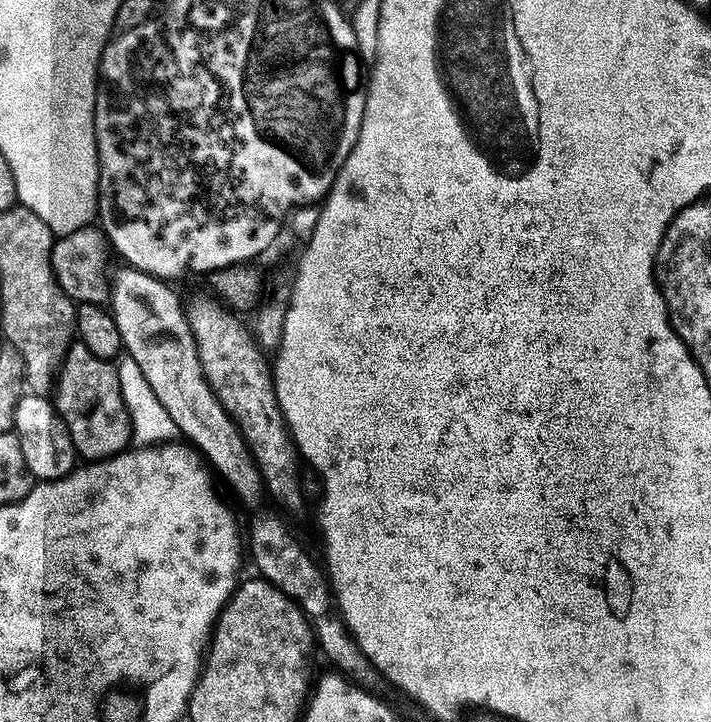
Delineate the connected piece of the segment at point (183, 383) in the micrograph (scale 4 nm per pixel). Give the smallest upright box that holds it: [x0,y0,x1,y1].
[110,266,262,504]

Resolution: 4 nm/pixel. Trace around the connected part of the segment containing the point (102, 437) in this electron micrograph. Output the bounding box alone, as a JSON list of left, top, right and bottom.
[54,342,132,461]

